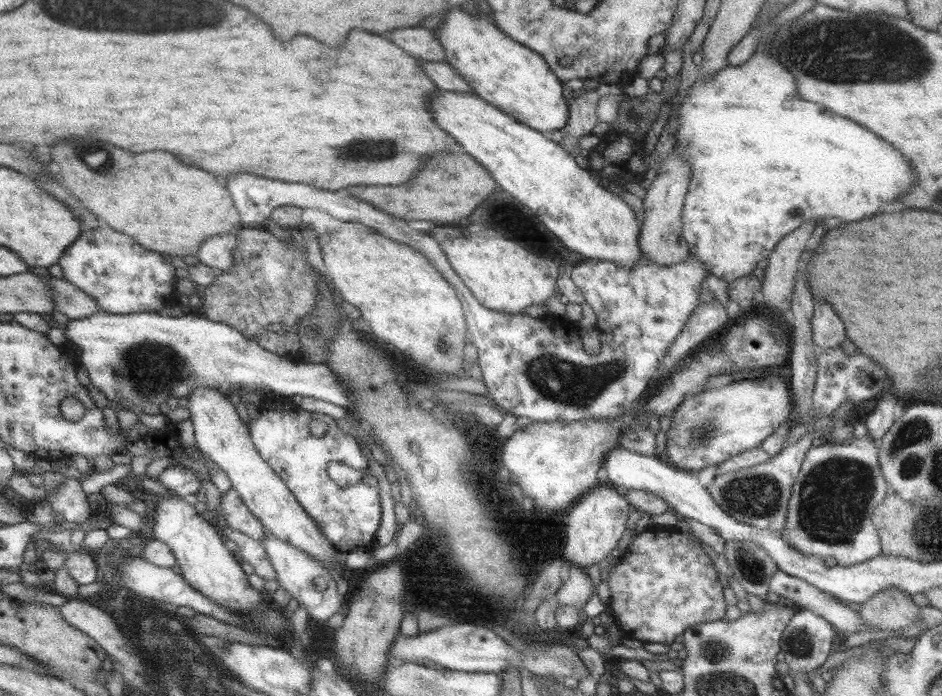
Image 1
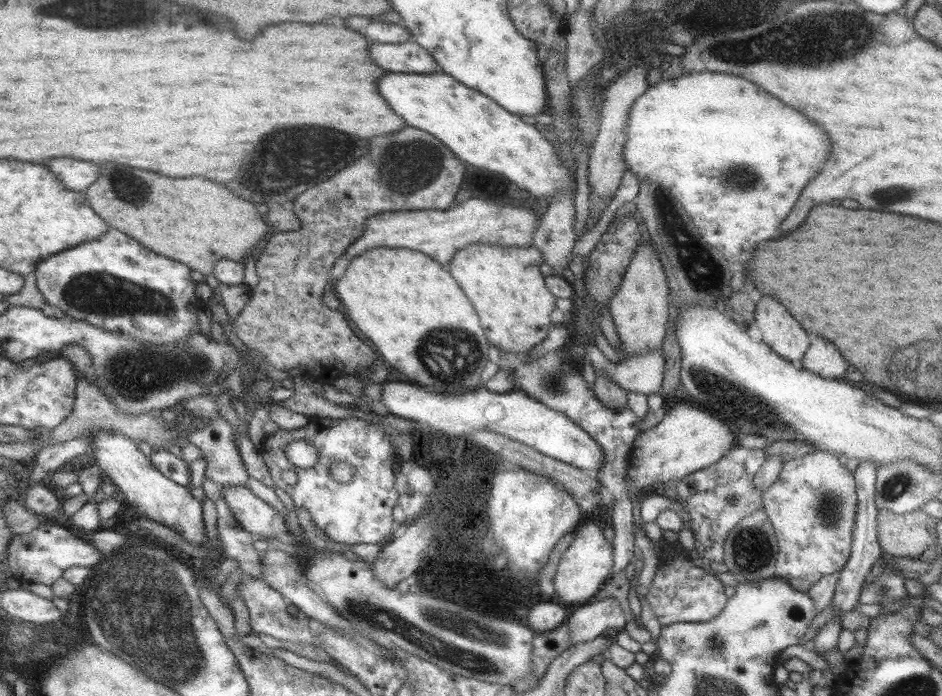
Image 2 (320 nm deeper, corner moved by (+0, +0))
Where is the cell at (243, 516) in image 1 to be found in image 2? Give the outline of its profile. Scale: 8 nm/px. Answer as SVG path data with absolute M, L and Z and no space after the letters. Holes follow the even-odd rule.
M218 416L215 419L207 421L202 429L192 432L188 440L205 454L205 459L208 462L206 470L207 478L210 478L215 484L219 484L224 488L247 486L250 474L243 460L239 442L237 442L237 434L233 432L231 424L225 418Z

